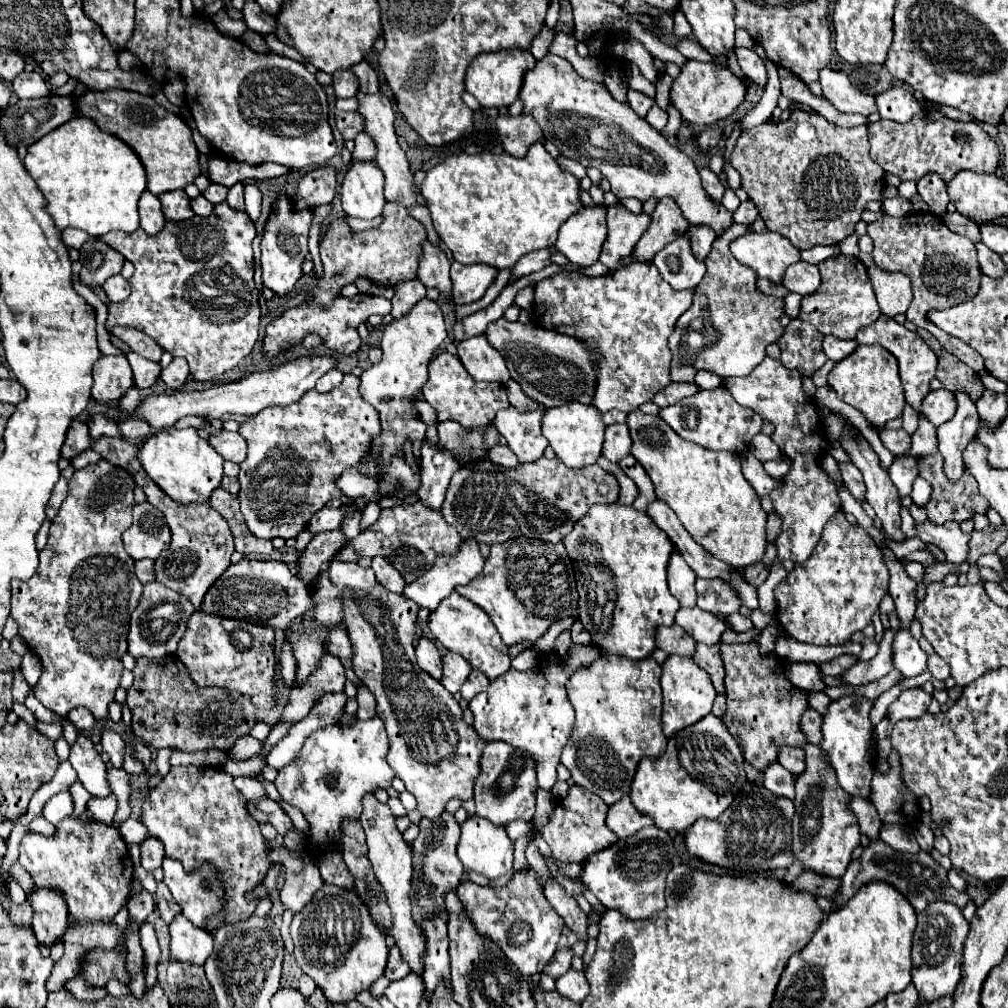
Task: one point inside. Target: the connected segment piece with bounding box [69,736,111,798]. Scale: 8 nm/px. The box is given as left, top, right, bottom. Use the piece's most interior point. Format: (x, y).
(91, 770)

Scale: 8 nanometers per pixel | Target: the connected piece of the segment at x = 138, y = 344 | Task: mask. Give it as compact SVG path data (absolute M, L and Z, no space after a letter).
M117 326L115 330L111 330L113 336L117 336L119 340L123 340L135 354L147 358L147 360L153 360L153 362L159 362L161 356L163 356L163 348L147 334L143 334L141 330L131 330L131 328L123 328L123 326Z

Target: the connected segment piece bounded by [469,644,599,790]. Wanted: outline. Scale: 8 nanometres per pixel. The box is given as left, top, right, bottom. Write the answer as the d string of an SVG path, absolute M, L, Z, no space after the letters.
M573 644L569 648L567 660L549 664L549 660L541 658L529 672L511 668L509 672L491 680L489 688L469 702L469 708L475 714L473 726L479 734L483 734L485 740L501 740L513 748L529 752L537 760L537 780L539 788L543 790L551 790L551 786L555 784L555 768L559 764L563 746L567 744L567 738L573 730L575 710L567 698L565 682L573 670L591 664L597 656L599 650L595 646Z

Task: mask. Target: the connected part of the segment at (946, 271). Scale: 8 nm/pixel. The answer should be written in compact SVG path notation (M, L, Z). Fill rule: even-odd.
M885 214L883 220L877 220L875 224L867 226L867 234L871 236L875 244L875 250L873 250L875 264L889 272L903 272L911 278L915 296L913 296L911 308L905 312L907 320L913 322L917 328L929 330L947 352L957 356L971 370L981 372L983 358L959 338L953 338L947 332L939 330L927 318L929 310L951 308L977 294L981 270L977 264L977 250L973 242L951 232L939 218L931 214L919 214L919 224L911 224L909 218L893 218Z

